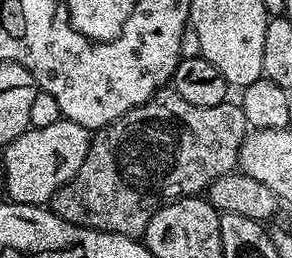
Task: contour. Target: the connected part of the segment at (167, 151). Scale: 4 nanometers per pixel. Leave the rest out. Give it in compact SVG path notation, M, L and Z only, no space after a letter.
M162 89L142 105L142 107L131 109L123 117L119 117L113 123L108 123L105 127L100 128L90 138L87 157L83 161L83 165L79 165L75 177L71 177L55 192L51 200L51 210L54 215L58 215L60 219L67 221L71 225L79 225L87 229L95 229L96 231L110 231L113 235L125 235L129 239L137 239L138 237L144 236L151 217L160 207L182 197L200 196L208 188L210 183L213 183L219 177L230 174L238 166L241 158L241 146L243 145L246 134L247 124L240 106L236 102L226 101L219 105L191 105L191 101L183 101L183 97L179 97L176 91Z

